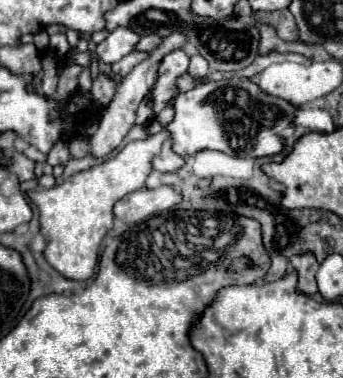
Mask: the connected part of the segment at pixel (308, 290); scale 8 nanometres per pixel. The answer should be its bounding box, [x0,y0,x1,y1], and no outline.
[291,253,319,295]

